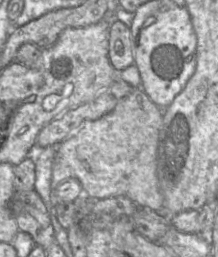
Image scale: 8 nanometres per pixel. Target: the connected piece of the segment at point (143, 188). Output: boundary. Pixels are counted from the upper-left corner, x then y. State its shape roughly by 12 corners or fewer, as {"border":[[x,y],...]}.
{"border":[[139,88],[56,148],[51,189],[164,210],[163,110]]}

